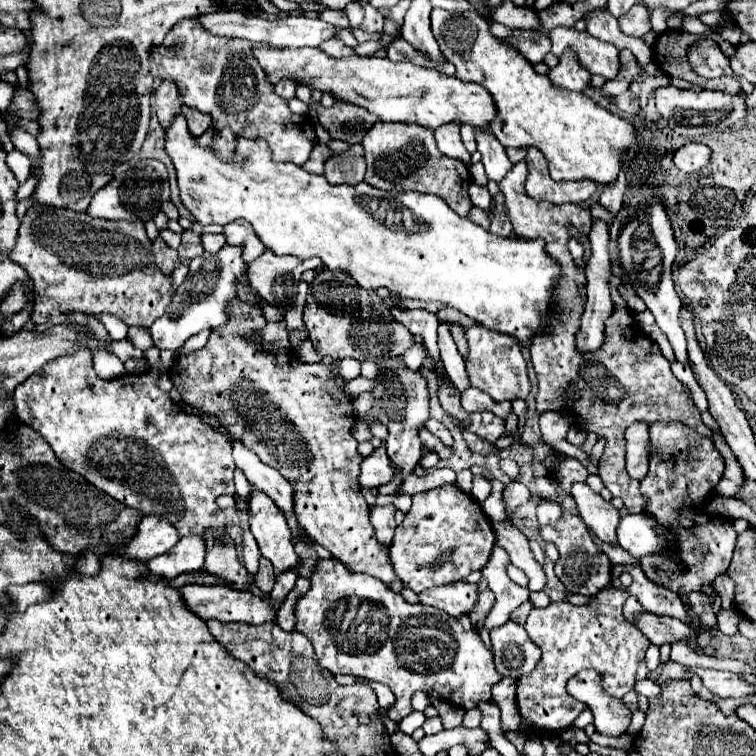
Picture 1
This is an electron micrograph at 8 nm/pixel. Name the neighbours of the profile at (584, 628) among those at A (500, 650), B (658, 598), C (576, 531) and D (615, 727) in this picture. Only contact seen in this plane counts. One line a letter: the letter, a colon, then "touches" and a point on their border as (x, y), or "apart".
A: touches (536, 646)
B: touches (617, 586)
C: touches (600, 589)
D: touches (600, 684)

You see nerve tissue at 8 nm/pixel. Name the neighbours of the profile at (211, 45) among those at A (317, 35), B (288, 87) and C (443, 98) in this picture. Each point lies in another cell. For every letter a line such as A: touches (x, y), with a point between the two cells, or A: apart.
A: touches (224, 35)
B: touches (278, 94)
C: touches (261, 66)

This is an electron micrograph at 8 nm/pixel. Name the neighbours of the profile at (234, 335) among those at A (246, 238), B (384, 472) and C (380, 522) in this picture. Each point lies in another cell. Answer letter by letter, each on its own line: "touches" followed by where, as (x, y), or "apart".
A: apart
B: touches (359, 474)
C: touches (374, 531)

